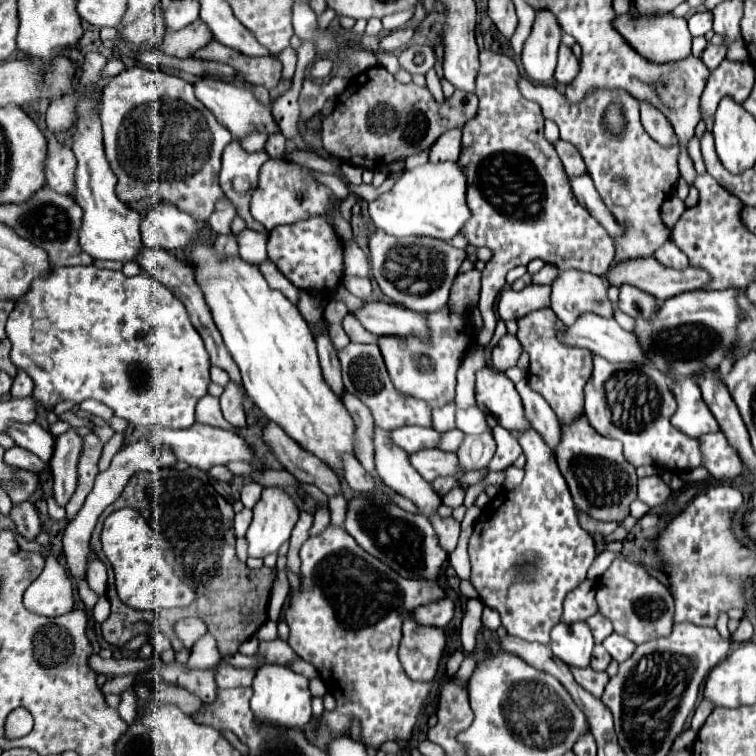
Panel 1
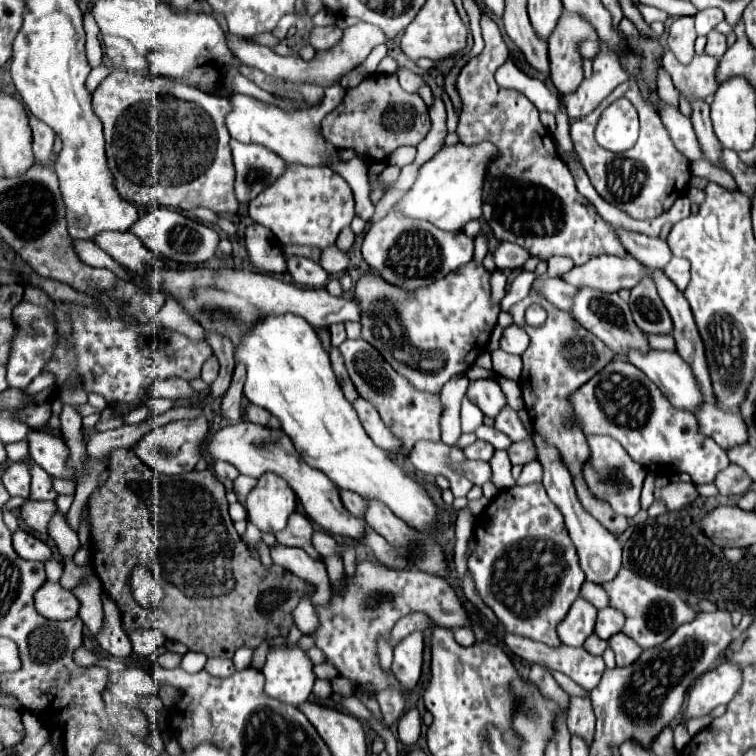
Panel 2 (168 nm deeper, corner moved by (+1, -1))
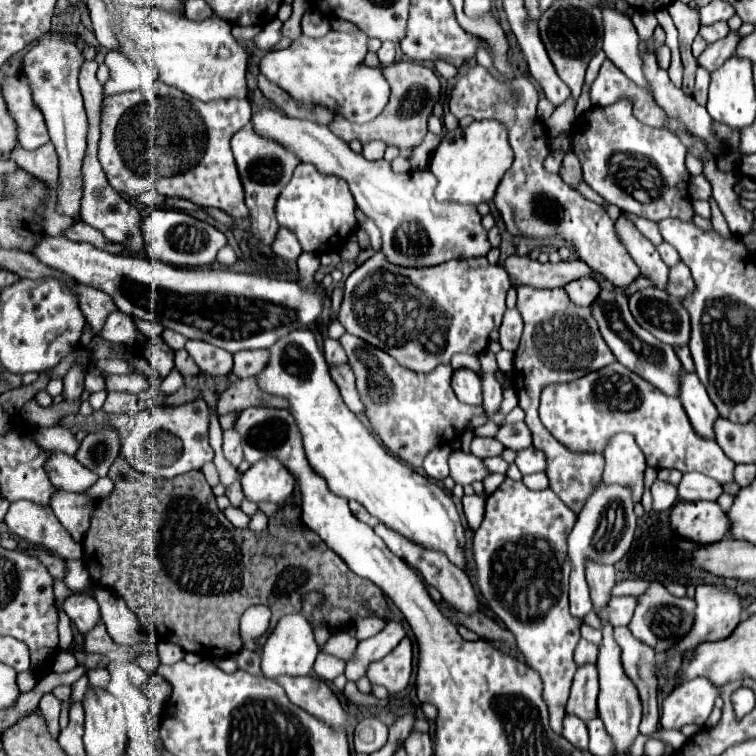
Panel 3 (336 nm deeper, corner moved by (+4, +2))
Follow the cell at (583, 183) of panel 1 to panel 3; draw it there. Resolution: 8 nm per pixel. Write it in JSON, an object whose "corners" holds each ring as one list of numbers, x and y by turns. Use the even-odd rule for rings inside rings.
{"corners":[[667,242,659,244,659,246,657,246,657,250,659,250,659,254,661,254,661,258,665,260,665,264,667,264,667,266,673,266,673,264,679,260,677,252,675,252]]}

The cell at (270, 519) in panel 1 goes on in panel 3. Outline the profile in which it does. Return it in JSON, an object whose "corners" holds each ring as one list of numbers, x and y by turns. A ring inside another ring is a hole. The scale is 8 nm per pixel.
{"corners":[[259,460,241,476,241,486,245,498,255,504,285,504,295,488,295,480,277,460]]}

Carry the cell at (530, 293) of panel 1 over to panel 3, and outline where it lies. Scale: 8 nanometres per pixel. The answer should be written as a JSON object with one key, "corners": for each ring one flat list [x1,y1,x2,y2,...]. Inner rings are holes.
{"corners":[[573,280,571,284,565,286,565,292,575,306,589,306,599,290,601,288,597,280]]}

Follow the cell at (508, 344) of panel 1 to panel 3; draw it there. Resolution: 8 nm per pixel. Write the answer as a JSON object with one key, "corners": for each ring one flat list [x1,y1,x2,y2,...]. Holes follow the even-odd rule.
{"corners":[[507,310,505,318,503,318,503,324,499,328,499,344,503,346,503,350,515,352,517,346,519,346,521,334,523,334,523,320,521,320,519,312]]}

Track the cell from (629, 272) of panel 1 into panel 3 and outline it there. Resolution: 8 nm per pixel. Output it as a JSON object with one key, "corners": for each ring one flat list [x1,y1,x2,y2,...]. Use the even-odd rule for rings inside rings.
{"corners":[[509,256,503,266,519,284,535,288,561,288,577,278,595,278,595,270,581,260,541,264,529,256]]}

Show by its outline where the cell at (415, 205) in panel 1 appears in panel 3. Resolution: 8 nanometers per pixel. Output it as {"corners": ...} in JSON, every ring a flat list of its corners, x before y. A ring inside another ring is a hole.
{"corners":[[493,120,473,122,467,128,457,128,445,132,443,142,435,150,429,172,437,178,435,198,439,202,457,202,457,204,481,204,493,198,493,192,513,162,513,150,507,142,507,132,501,124]]}

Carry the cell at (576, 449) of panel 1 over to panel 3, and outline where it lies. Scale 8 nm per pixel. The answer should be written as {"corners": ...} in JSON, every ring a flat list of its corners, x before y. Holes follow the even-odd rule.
{"corners":[[615,434,603,450,605,484,621,484,631,490,633,504,641,502,643,496,643,472,647,468,643,452,637,448,633,436]]}

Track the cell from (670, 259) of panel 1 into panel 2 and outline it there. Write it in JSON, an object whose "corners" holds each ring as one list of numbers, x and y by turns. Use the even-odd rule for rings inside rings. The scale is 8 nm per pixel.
{"corners":[[674,257,666,267,664,267,664,273,674,281,674,285,684,291,688,287,688,281,690,281,690,263,686,259,680,259,680,257]]}

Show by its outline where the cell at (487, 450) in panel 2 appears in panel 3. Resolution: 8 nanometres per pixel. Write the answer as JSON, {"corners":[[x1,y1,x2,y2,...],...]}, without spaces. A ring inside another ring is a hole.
{"corners":[[473,438,471,442,471,454,477,458,489,458,489,456,499,456,505,448,493,440,493,438]]}

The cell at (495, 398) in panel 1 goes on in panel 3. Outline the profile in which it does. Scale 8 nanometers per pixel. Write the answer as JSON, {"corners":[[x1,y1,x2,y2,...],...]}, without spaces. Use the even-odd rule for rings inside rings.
{"corners":[[455,370,453,374,453,390,457,394,457,398,465,404,473,404,473,406,481,406,483,404,483,388,481,388,481,378,467,370]]}

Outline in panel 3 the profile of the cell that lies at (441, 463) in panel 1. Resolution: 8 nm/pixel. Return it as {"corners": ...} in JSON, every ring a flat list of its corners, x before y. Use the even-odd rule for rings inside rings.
{"corners":[[495,456,495,458,485,458,483,464,485,464,485,468,487,468,489,472,497,472,497,474,505,474,505,472,507,472,507,466,509,466,509,464,507,464,503,458,499,458,499,456]]}

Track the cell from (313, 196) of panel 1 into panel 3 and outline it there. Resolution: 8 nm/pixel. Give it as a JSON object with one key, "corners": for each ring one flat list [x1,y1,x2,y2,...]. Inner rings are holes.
{"corners":[[299,164,295,168,291,182,277,198,275,218,279,226,291,230,297,236,303,252,315,254,323,252,325,246,329,246,329,250,339,248,339,244,343,244,357,228,355,200,345,180,337,176,325,176,317,172,311,164]]}

